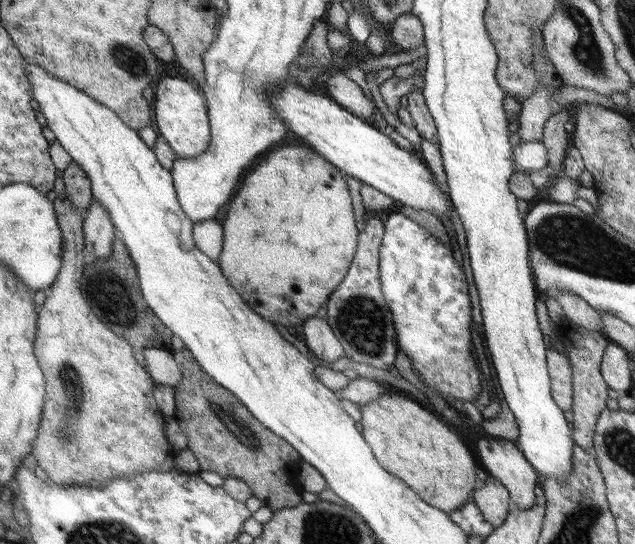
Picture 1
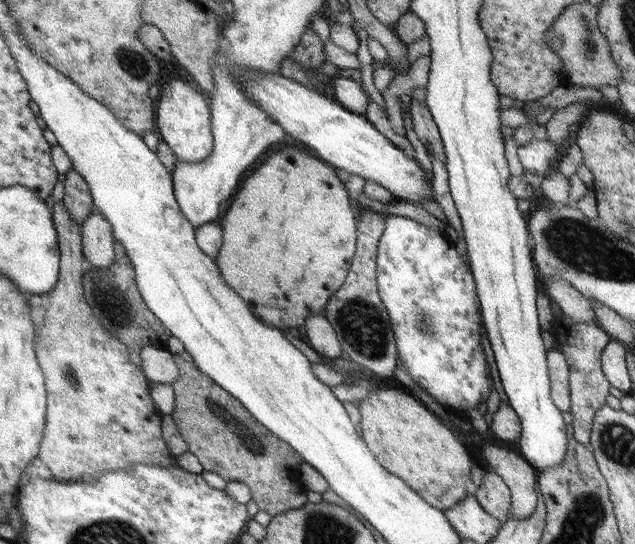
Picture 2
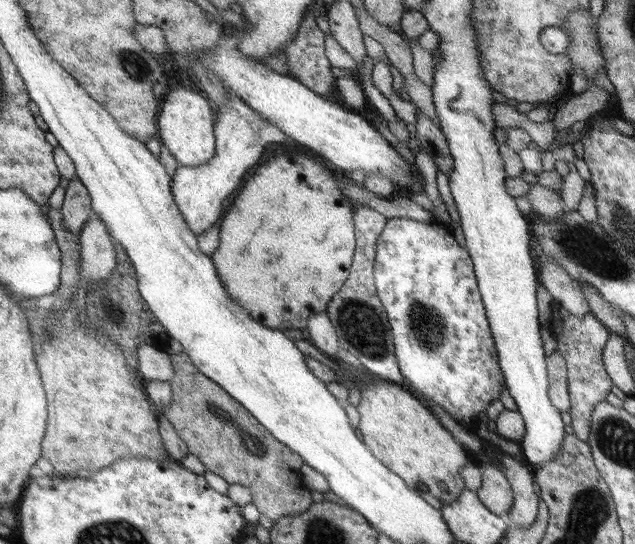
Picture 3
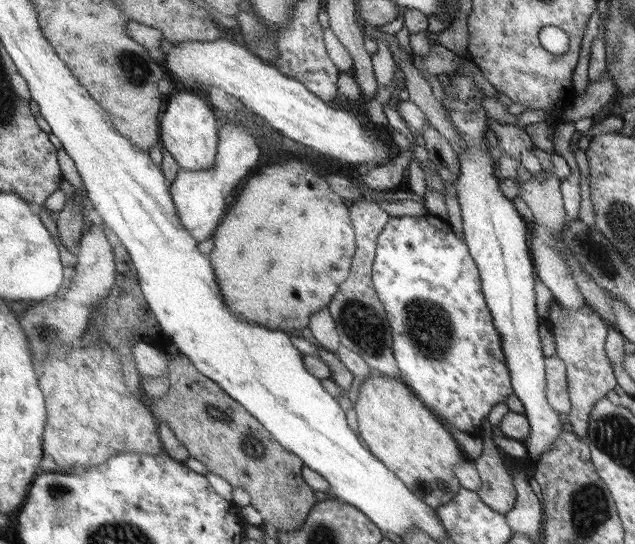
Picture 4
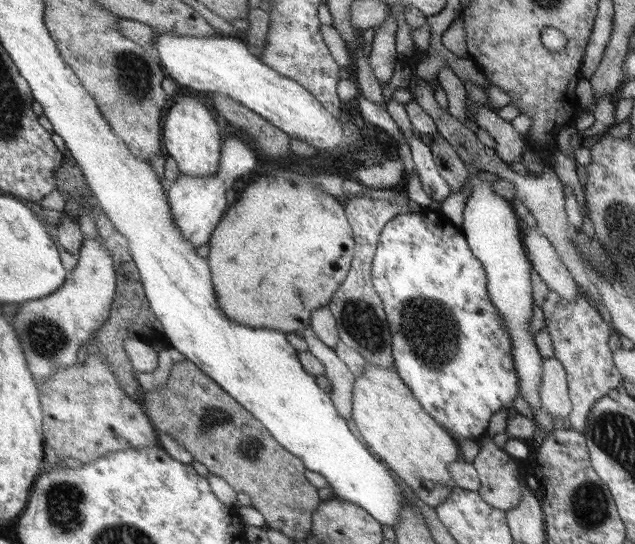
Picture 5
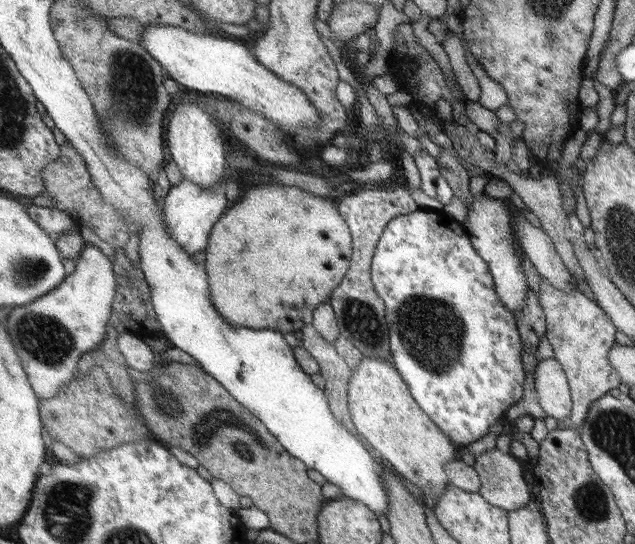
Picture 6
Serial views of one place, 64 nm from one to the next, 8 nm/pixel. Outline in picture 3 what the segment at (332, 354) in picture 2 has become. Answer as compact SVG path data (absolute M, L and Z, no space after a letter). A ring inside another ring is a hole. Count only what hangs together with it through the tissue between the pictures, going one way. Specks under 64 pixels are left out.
M326 312L312 315L310 319L307 319L305 327L307 334L309 334L309 342L319 352L334 358L341 343Z

